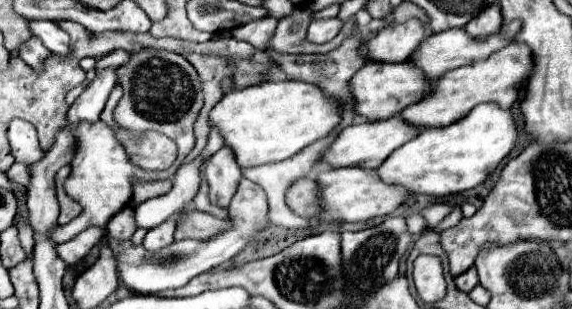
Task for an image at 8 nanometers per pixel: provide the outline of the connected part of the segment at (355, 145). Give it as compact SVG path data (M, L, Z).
M390 117L384 121L368 121L360 125L350 125L338 133L334 139L334 145L326 149L326 157L322 157L322 163L328 163L332 167L342 167L342 165L370 165L376 169L394 149L410 141L414 135L418 135L420 129L404 123L400 117Z

